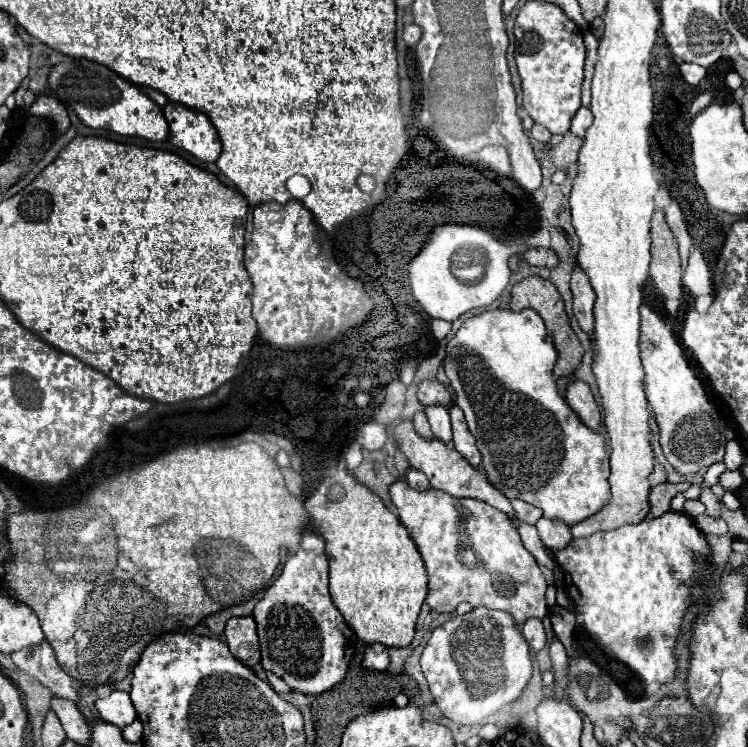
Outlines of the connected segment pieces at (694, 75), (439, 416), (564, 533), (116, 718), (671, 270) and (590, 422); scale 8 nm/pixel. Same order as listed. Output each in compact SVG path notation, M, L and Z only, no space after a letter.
M682 64L680 72L684 80L693 87L697 87L708 74L707 69L698 64Z
M434 404L434 406L428 406L426 410L426 418L432 426L432 432L438 440L450 444L452 442L452 424L450 424L450 416L448 416L448 410L440 404Z
M540 518L536 522L536 528L538 528L538 534L542 538L542 542L552 550L562 550L570 544L572 540L572 534L570 534L570 528L560 522L560 520L548 520L548 518Z
M112 690L110 696L98 698L96 708L98 708L102 720L116 724L118 728L124 728L136 720L136 710L132 706L128 692L124 692L124 690Z
M656 210L652 216L652 262L650 276L656 288L664 298L680 298L682 296L682 270L676 238L666 222L666 214Z
M568 382L566 386L566 394L564 394L566 402L570 404L570 408L578 414L578 418L590 428L596 430L602 424L602 416L598 410L598 404L590 392L590 386L586 382Z

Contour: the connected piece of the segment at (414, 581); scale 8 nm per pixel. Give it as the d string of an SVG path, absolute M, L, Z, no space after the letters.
M332 462L316 492L306 500L312 524L326 538L326 556L330 560L330 596L346 624L364 644L380 642L386 648L404 648L414 640L416 620L426 598L426 570L422 558L400 520L366 486L356 482L344 468L344 462Z

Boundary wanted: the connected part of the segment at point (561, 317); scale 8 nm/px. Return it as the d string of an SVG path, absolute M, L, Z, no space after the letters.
M542 278L540 280L534 280L534 282L536 282L538 288L532 288L532 290L530 290L530 284L528 282L520 282L520 284L514 286L512 300L510 300L510 308L512 310L534 308L542 316L542 320L544 320L544 324L548 328L548 334L552 336L554 346L556 346L556 352L558 352L558 360L556 360L556 366L554 366L554 376L570 376L576 370L576 366L580 364L582 354L584 354L584 348L580 346L576 334L570 328L568 316L564 312L564 300L562 300L560 292L556 290L556 286L550 280L542 280Z

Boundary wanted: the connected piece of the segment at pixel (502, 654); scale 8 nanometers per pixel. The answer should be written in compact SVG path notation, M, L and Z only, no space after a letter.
M474 608L464 618L438 626L422 652L420 664L440 712L466 726L482 724L504 704L518 700L532 676L530 646L512 616L488 608Z

